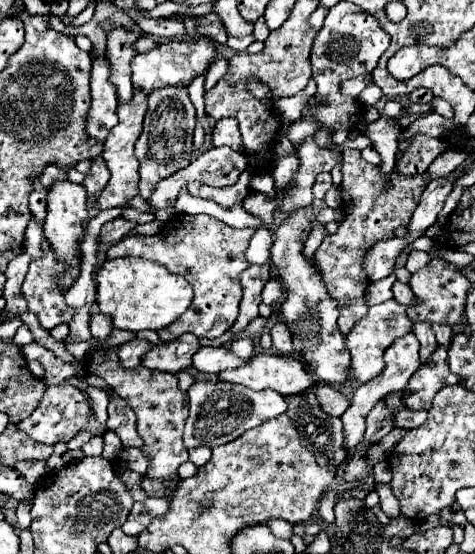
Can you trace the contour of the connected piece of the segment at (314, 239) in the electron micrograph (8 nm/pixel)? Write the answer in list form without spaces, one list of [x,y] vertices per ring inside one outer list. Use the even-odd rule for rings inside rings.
[[[313,222],[313,226],[311,226],[311,234],[307,236],[307,240],[305,240],[305,244],[303,244],[303,256],[313,264],[313,254],[315,254],[315,250],[319,248],[319,244],[323,242],[323,238],[325,238],[325,226],[321,226],[321,224],[315,224]]]

